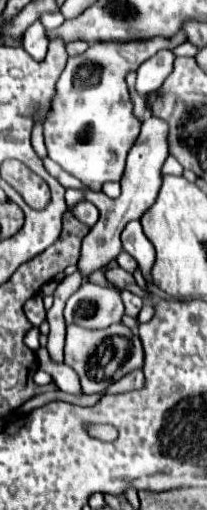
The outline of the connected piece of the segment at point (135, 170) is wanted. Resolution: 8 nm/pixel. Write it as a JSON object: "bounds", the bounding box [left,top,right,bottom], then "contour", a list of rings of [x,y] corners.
{"bounds":[42,116,168,282],"contour":[[[148,116],[146,122],[142,124],[140,136],[136,138],[132,150],[128,152],[128,160],[126,160],[126,170],[122,176],[122,194],[112,200],[112,198],[104,198],[104,192],[94,192],[88,190],[88,186],[84,186],[78,178],[74,178],[72,174],[68,174],[66,170],[62,170],[58,164],[54,164],[48,156],[42,160],[44,168],[48,170],[50,176],[54,176],[64,188],[76,188],[82,190],[84,200],[92,202],[98,210],[100,210],[100,220],[90,228],[90,232],[86,234],[84,242],[82,242],[82,254],[78,260],[78,272],[82,274],[84,282],[88,280],[88,276],[96,270],[104,270],[120,252],[122,252],[122,242],[120,242],[120,232],[122,228],[130,222],[130,220],[140,220],[140,214],[144,214],[144,210],[148,210],[148,206],[152,206],[152,202],[156,200],[156,194],[160,190],[160,168],[164,164],[164,160],[168,158],[168,142],[166,142],[166,134],[168,134],[168,124],[160,118]]]}

